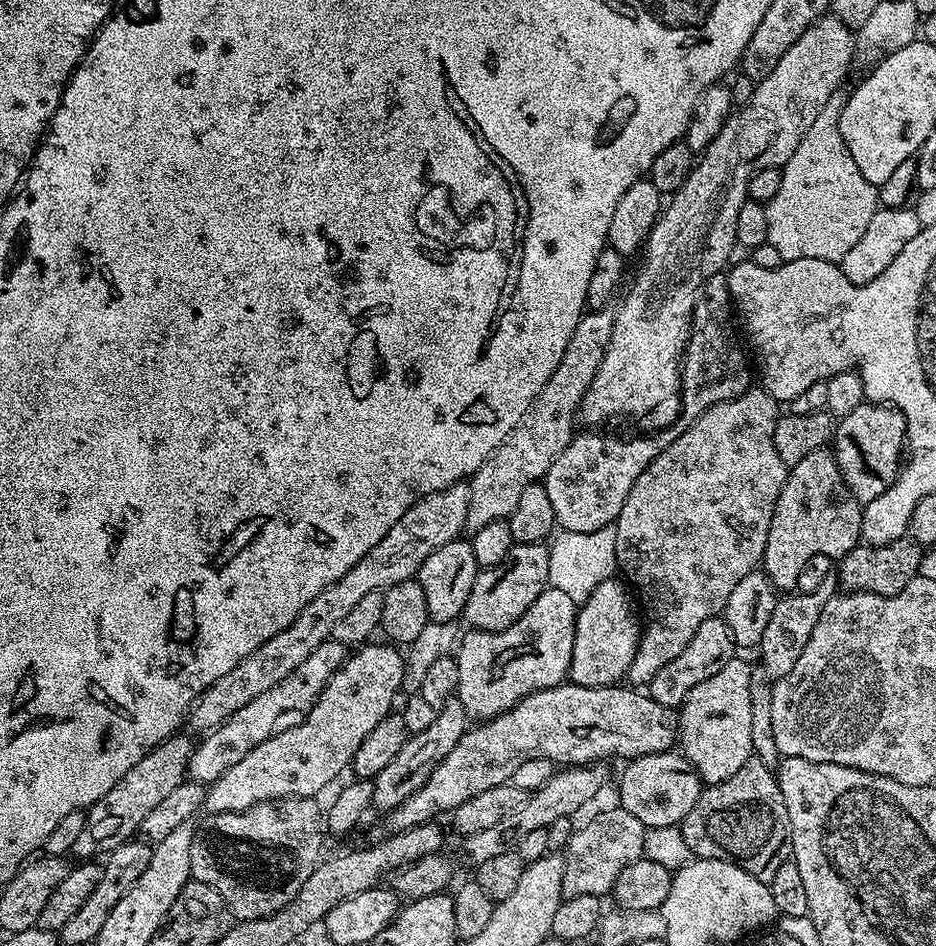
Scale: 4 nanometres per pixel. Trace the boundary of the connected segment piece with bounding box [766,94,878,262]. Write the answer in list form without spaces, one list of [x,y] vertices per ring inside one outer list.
[[[834,94],[822,106],[822,114],[814,118],[802,142],[798,142],[798,150],[784,163],[778,194],[766,205],[768,243],[777,248],[785,262],[798,258],[840,261],[866,234],[876,213],[877,185],[862,178],[862,170],[842,142],[840,109],[844,102],[843,95]]]

